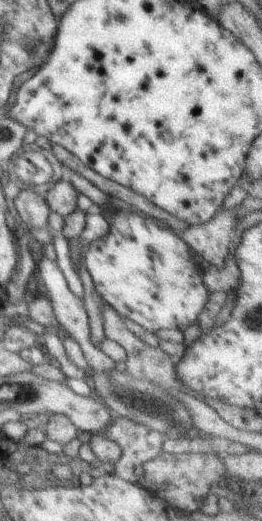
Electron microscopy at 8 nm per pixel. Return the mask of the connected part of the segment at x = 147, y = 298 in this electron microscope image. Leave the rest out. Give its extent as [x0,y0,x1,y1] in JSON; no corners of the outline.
[84,211,210,332]

